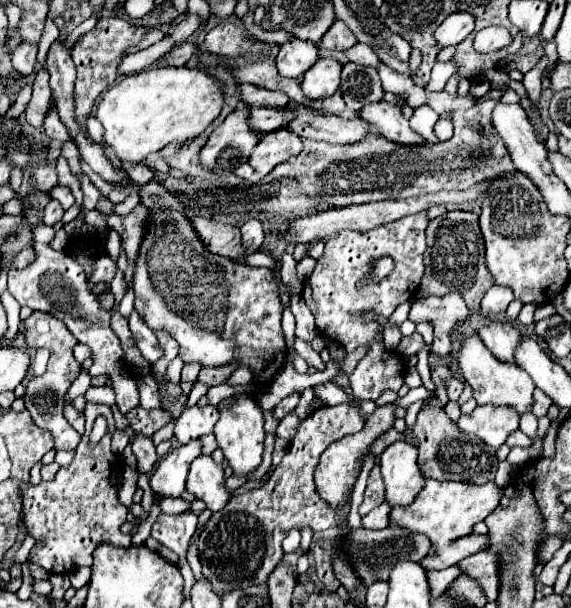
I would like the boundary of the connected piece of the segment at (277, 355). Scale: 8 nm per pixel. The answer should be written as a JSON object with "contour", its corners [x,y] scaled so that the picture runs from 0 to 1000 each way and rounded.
{"contour":[[[271,294],[247,308],[247,331],[264,344],[264,370],[257,393],[250,393],[250,413],[243,413],[243,433],[236,436],[236,508],[268,544],[289,541],[306,561],[313,561],[313,584],[324,597],[345,594],[356,604],[384,604],[415,594],[419,600],[443,607],[450,630],[475,630],[492,610],[503,584],[499,554],[492,544],[496,505],[478,449],[464,439],[436,439],[429,433],[363,416],[327,367],[327,344]]]}

